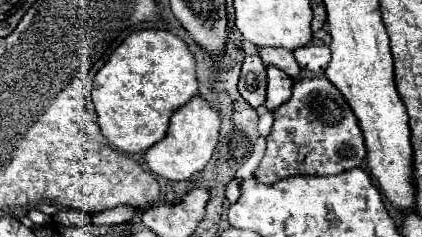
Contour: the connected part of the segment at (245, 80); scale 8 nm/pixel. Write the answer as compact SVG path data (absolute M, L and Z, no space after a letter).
M260 56L244 58L238 92L244 96L244 100L252 108L258 108L264 104L264 100L266 100L266 66L262 64Z

